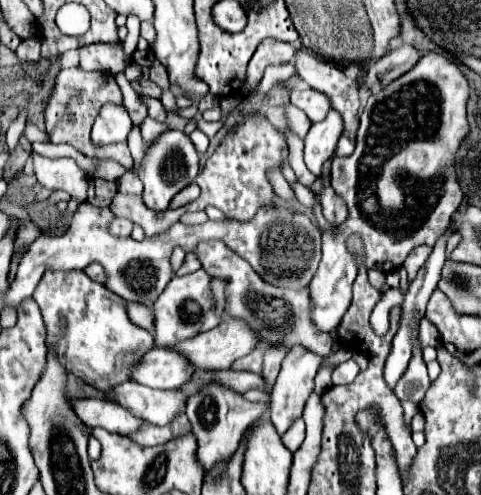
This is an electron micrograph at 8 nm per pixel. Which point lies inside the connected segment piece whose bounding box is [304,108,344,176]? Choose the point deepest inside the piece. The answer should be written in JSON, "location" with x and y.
{"location":[322,139]}

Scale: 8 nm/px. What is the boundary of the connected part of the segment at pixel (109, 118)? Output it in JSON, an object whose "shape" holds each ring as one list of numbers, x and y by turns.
{"shape":[[106,104,92,128,92,144,94,146,108,146,108,144,120,144,128,140,128,134,132,130,132,120,124,106]]}

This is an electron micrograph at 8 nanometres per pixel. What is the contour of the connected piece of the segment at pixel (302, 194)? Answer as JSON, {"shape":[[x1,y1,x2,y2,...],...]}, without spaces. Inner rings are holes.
{"shape":[[296,182,296,184,292,184,292,188,294,188,294,192,296,192,296,198,298,198,298,202,300,204,304,204,306,208,314,208,316,204,320,204,318,202,318,196,314,196,306,186,302,186,300,182]]}

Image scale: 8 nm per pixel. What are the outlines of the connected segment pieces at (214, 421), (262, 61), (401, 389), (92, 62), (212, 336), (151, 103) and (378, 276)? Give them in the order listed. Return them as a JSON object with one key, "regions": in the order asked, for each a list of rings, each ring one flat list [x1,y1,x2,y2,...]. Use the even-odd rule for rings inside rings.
{"regions":[[[206,386,196,396,192,396,192,400,188,400,186,416,198,442,196,460,198,464,202,464,204,474,208,474,216,464,228,462,232,458,252,420,260,418,264,412,268,412,268,406,264,402,248,402,236,392,222,386]],[[264,40,258,50,254,52,250,64,248,64,248,72,246,72,246,80,242,84,242,94,246,96,262,78,264,70,268,66,278,66,278,64,290,64,294,62,296,56,296,48,292,44,286,42,274,42,274,40]],[[414,336,414,340,412,340,412,346,414,346,414,350,412,350,412,360,410,360,408,370,404,372,404,376,396,382,394,396,396,396,400,402,410,400,410,402,418,404,418,402,424,398,424,394,426,394,426,390,428,390,428,386,430,386,430,378,428,378,428,374,426,374,426,364,424,364,424,360,422,360,422,350,420,350,420,346,418,346,416,336]],[[122,42,118,44,88,44,80,48,80,66,84,70,98,70,98,72,108,72,116,74,124,70,126,66,126,56,124,56,124,46]],[[224,316,222,324,216,326,214,330,194,336,192,340,184,340,184,344,176,344,176,348,172,350,178,354,184,354,188,362,194,364,198,370,228,370,234,360,250,354,256,348,256,344,258,344,258,338,248,328,248,324,244,324,244,320,234,320]],[[142,96,148,107,148,116,159,122,166,122,167,112,165,111,161,101,156,98]],[[368,270,368,282,378,290,378,292,386,292,386,282,384,282,384,272,380,270]]]}

